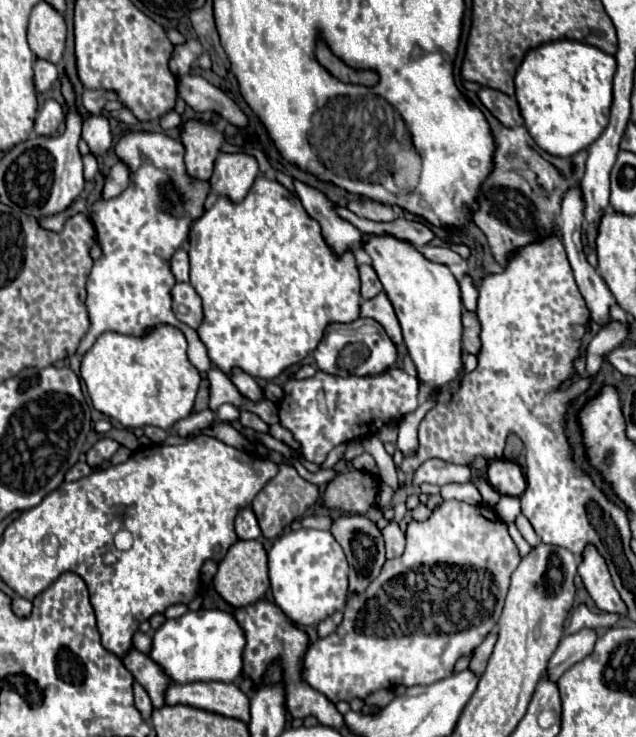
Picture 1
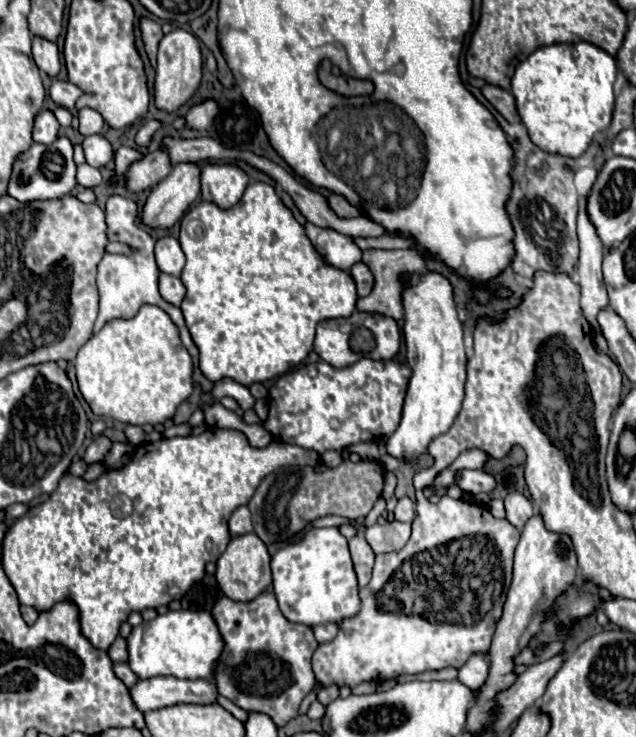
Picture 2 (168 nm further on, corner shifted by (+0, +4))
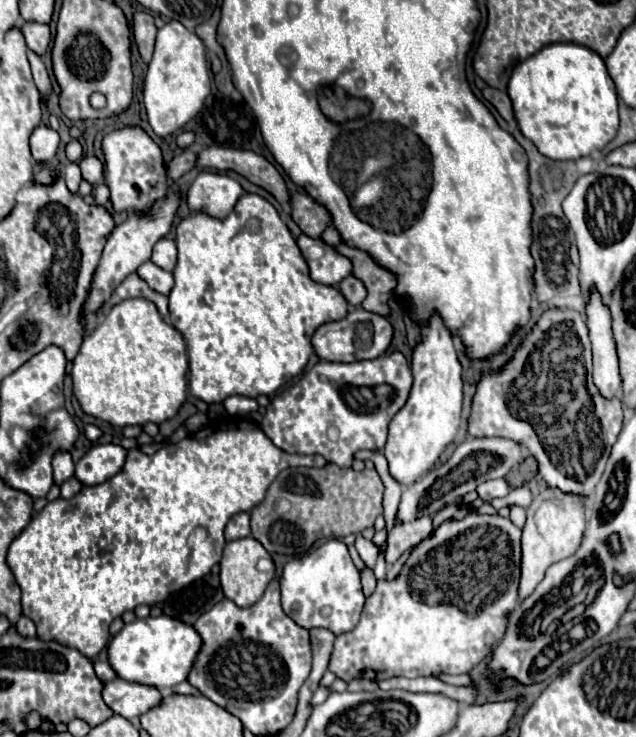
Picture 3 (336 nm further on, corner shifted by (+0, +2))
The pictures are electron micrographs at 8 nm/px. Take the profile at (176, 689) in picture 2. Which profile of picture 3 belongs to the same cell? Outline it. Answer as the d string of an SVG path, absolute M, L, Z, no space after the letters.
M112 679L112 681L104 683L102 699L114 713L134 721L142 713L146 713L148 709L158 705L162 695L154 687L128 683L124 679Z

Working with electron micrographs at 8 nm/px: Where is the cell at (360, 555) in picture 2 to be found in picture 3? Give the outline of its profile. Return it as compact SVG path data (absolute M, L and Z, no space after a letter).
M370 569L362 571L362 591L364 591L364 595L370 597L374 593L374 589L376 589L376 577L374 577L374 573Z

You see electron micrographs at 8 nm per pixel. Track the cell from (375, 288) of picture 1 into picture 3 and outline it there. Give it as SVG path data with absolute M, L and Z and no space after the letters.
M352 275L338 283L338 291L344 295L348 305L352 305L352 307L358 307L364 301L364 297L366 297L364 285L356 277L352 277Z

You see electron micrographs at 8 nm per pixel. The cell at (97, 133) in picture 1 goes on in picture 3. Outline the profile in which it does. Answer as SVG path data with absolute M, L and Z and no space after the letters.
M84 157L80 161L80 169L82 169L82 179L92 185L98 185L104 179L104 165L96 157Z

